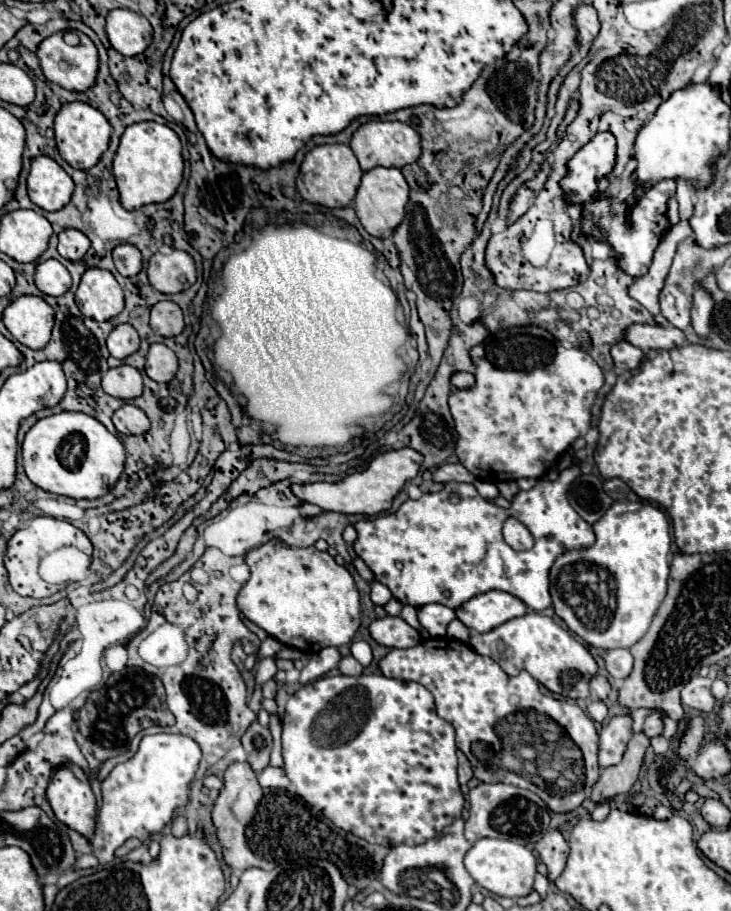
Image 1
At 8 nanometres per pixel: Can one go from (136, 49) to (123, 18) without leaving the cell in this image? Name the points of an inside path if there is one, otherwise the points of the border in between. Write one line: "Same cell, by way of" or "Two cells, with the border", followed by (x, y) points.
Same cell, by way of (136, 31)

